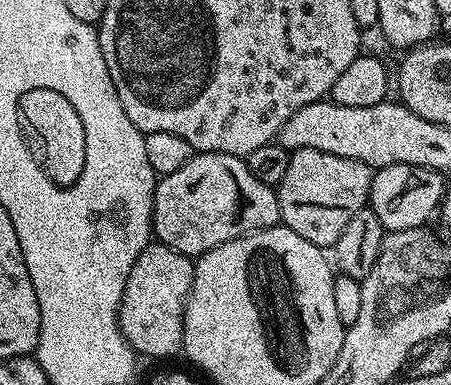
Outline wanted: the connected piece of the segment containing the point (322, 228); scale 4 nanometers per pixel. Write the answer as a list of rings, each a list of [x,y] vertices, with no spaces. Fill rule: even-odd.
[[[293,149],[288,171],[276,189],[281,223],[316,247],[333,249],[340,234],[344,234],[344,226],[352,222],[361,208],[367,207],[371,175],[372,169],[359,160],[324,154],[324,150]]]

